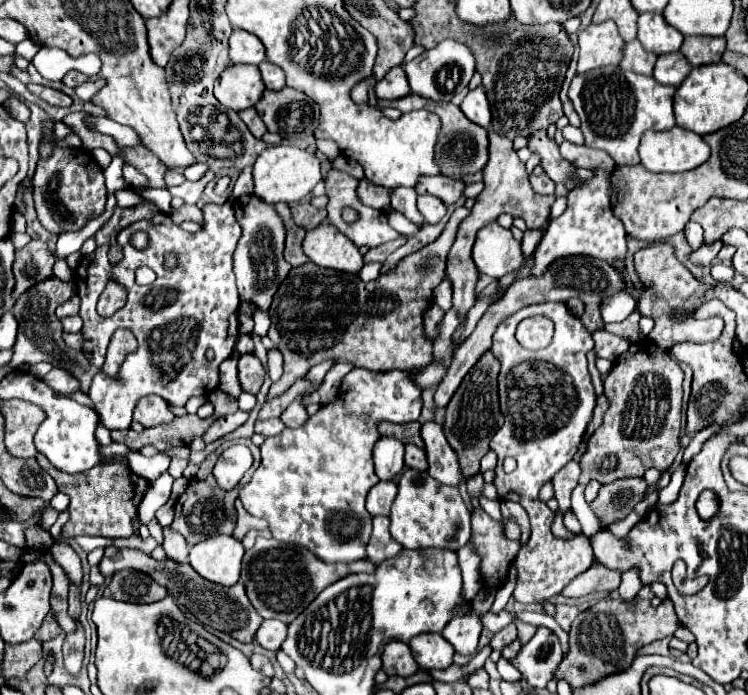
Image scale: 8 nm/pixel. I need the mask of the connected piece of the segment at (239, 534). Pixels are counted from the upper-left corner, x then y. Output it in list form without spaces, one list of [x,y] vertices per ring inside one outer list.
[[[236,501],[236,511],[238,511],[238,521],[236,521],[236,529],[234,529],[232,535],[234,535],[238,541],[242,541],[244,535],[246,535],[250,529],[266,529],[266,527],[268,527],[268,525],[264,523],[264,519],[252,517],[252,515],[242,507],[240,501]]]

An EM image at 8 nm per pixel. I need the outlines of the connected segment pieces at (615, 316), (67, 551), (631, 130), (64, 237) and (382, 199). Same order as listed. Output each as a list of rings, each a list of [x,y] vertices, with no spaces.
[[[624,289],[620,295],[612,295],[612,299],[608,299],[608,303],[604,303],[602,319],[604,319],[604,323],[618,323],[618,321],[624,321],[626,315],[632,313],[634,309],[636,309],[634,295],[630,295],[628,289]]]
[[[54,543],[50,547],[50,555],[54,561],[58,561],[62,565],[68,579],[76,587],[80,587],[82,585],[82,565],[80,565],[80,557],[76,555],[76,551],[68,543]]]
[[[600,67],[576,75],[568,89],[568,97],[580,115],[580,129],[586,147],[606,151],[618,165],[640,163],[638,143],[646,129],[672,129],[676,125],[672,111],[674,87],[660,85],[654,77],[624,71],[620,67]]]
[[[110,195],[110,197],[108,197],[106,211],[104,211],[98,219],[90,221],[86,227],[82,227],[82,229],[76,231],[76,233],[60,233],[58,243],[56,243],[56,251],[54,251],[56,259],[66,259],[70,253],[78,251],[78,249],[82,247],[82,243],[84,243],[88,237],[92,237],[92,235],[98,231],[98,227],[100,227],[100,225],[102,225],[110,215],[112,215],[114,205],[116,205],[116,199]]]
[[[362,179],[358,185],[358,197],[362,203],[366,203],[374,209],[380,209],[380,211],[390,209],[390,189],[368,183],[366,179]]]

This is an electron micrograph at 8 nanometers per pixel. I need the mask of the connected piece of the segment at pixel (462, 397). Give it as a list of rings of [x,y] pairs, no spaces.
[[[488,351],[480,361],[468,371],[464,381],[460,383],[458,391],[452,395],[450,403],[446,405],[446,417],[444,417],[444,433],[450,443],[450,447],[458,455],[460,473],[464,479],[470,479],[480,473],[480,459],[490,449],[490,437],[500,429],[500,423],[504,423],[504,417],[500,415],[498,407],[498,387],[496,377],[500,371],[500,363],[496,357]]]

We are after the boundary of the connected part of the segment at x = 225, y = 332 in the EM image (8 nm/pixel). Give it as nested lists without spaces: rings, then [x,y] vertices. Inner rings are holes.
[[[208,203],[204,213],[206,213],[206,219],[204,219],[198,233],[186,233],[176,223],[172,223],[170,215],[166,215],[166,213],[158,213],[150,221],[146,221],[146,219],[136,221],[118,235],[118,245],[124,251],[124,259],[116,267],[110,267],[108,257],[106,257],[108,245],[102,245],[92,255],[84,257],[80,267],[76,269],[76,289],[78,289],[80,301],[82,301],[80,317],[84,321],[84,327],[82,327],[84,347],[82,347],[82,351],[84,351],[86,359],[90,361],[90,365],[94,365],[98,369],[104,365],[106,347],[108,347],[108,341],[110,341],[110,337],[116,329],[130,329],[134,333],[136,341],[138,341],[138,349],[134,353],[128,353],[124,363],[120,365],[118,379],[112,379],[108,375],[106,377],[94,377],[92,385],[88,389],[88,397],[94,403],[94,409],[96,409],[100,423],[109,430],[130,428],[133,410],[138,399],[150,395],[150,393],[160,395],[162,399],[166,399],[174,407],[184,407],[190,397],[208,395],[210,391],[214,391],[218,387],[218,365],[232,353],[232,349],[236,345],[236,339],[238,339],[238,327],[240,327],[238,325],[240,299],[238,299],[234,273],[232,273],[232,253],[234,253],[236,243],[240,239],[240,225],[236,221],[232,203],[222,203],[222,205]],[[138,231],[148,233],[148,247],[146,249],[136,249],[130,243],[132,235],[138,233]],[[168,253],[176,253],[178,261],[180,261],[172,269],[168,269],[164,265],[164,257]],[[142,265],[156,271],[158,279],[152,285],[144,285],[144,287],[136,285],[134,271]],[[110,273],[114,275],[114,279],[118,283],[122,283],[128,289],[128,301],[112,317],[100,317],[98,311],[96,311],[96,301],[98,301]],[[208,351],[214,353],[212,359],[206,357]]]

